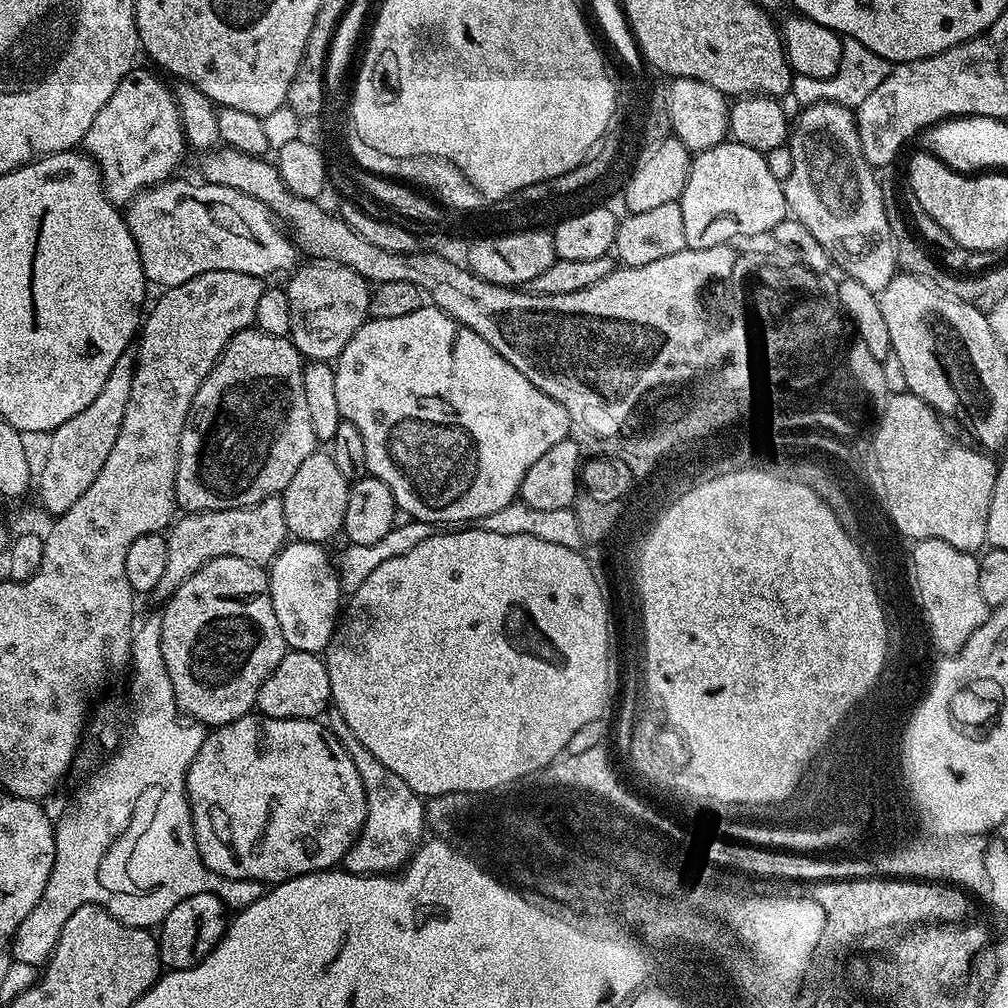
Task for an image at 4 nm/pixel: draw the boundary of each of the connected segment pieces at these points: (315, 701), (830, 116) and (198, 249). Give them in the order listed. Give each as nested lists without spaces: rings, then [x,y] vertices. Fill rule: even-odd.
[[[285,651],[282,662],[262,682],[258,690],[255,711],[262,716],[279,720],[315,720],[323,717],[323,712],[330,708],[332,691],[330,674],[323,659],[314,652]]]
[[[824,101],[805,107],[800,121],[795,121],[788,137],[787,147],[794,158],[790,178],[782,181],[788,211],[810,234],[816,236],[829,261],[844,271],[850,280],[862,282],[872,292],[879,294],[898,275],[896,251],[890,238],[890,222],[886,222],[884,201],[886,193],[876,181],[877,173],[866,162],[860,135],[856,129],[853,109]]]
[[[169,178],[153,188],[145,188],[126,208],[128,229],[138,246],[144,278],[149,285],[161,284],[159,287],[167,290],[210,270],[234,270],[238,274],[269,278],[279,272],[291,273],[297,267],[298,249],[291,235],[258,198],[250,198],[250,194],[242,194],[230,186],[176,179]]]

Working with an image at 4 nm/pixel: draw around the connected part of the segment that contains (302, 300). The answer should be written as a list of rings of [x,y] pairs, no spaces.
[[[310,262],[306,268],[297,267],[287,277],[286,291],[290,298],[290,337],[294,347],[299,350],[305,361],[334,362],[346,350],[346,342],[354,338],[356,331],[361,328],[364,321],[369,319],[368,297],[370,295],[369,281],[348,268],[345,264],[333,264],[331,262]]]

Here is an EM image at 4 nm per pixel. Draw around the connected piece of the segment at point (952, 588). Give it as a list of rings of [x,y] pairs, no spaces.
[[[938,538],[915,541],[912,548],[914,582],[921,595],[925,616],[932,624],[936,643],[940,648],[957,652],[990,614],[988,603],[982,599],[978,587],[979,559],[973,553],[958,550],[958,546],[950,546],[950,542],[942,542]]]

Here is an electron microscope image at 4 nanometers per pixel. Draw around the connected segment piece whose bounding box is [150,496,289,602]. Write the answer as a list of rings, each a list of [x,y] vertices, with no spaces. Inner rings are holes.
[[[271,496],[249,508],[189,512],[181,515],[167,529],[166,535],[166,570],[162,573],[158,586],[154,586],[150,593],[151,599],[160,600],[159,602],[167,602],[178,590],[178,586],[186,582],[186,578],[202,570],[202,566],[210,561],[223,556],[242,558],[261,566],[271,565],[289,539],[286,510],[282,510],[280,496]]]

